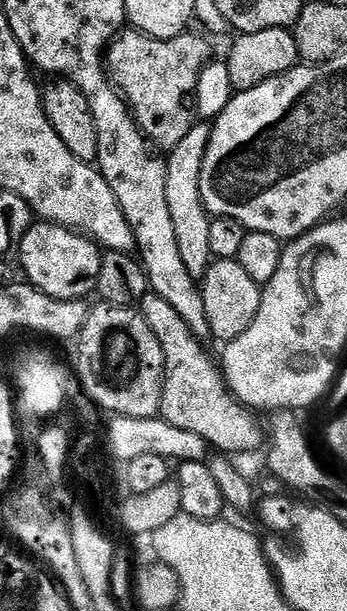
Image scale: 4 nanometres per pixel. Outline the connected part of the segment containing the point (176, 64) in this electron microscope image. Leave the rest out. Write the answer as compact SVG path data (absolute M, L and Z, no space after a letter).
M132 28L121 33L106 51L106 73L112 85L127 102L149 143L153 147L165 146L168 152L194 124L189 99L195 95L198 76L210 61L207 40L192 33L185 32L177 38L151 38Z

